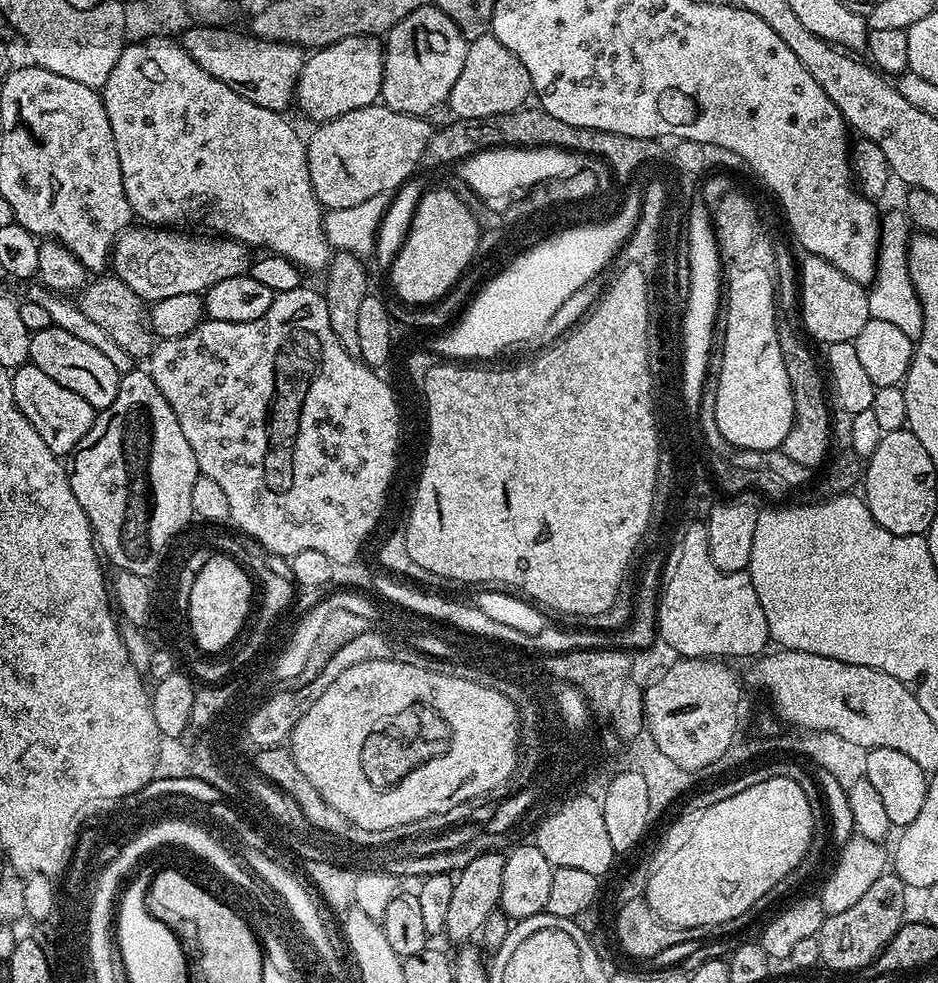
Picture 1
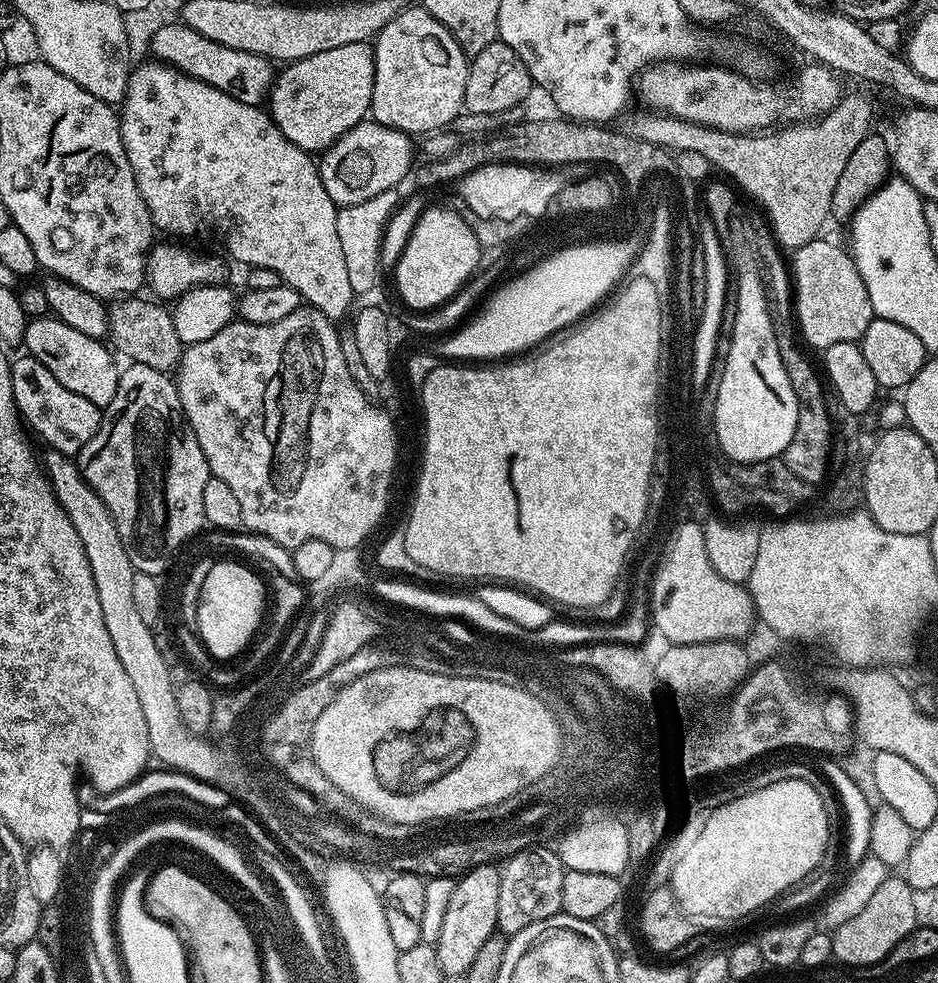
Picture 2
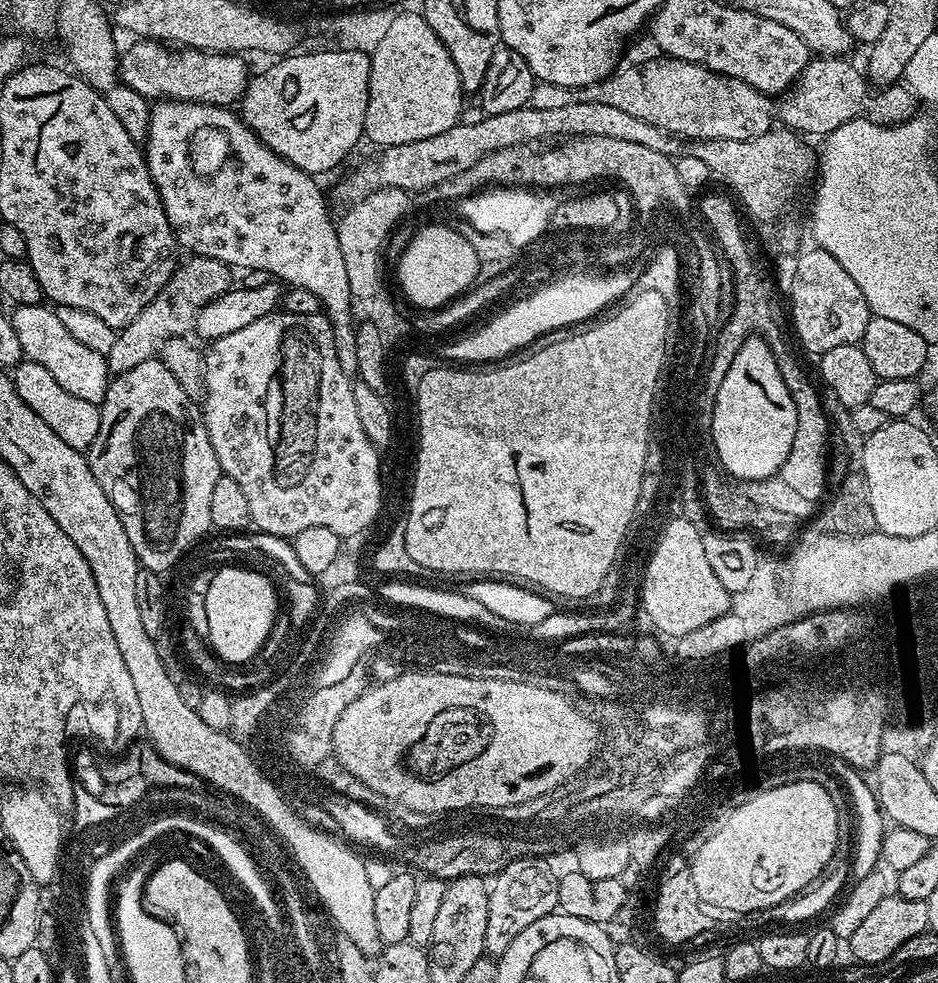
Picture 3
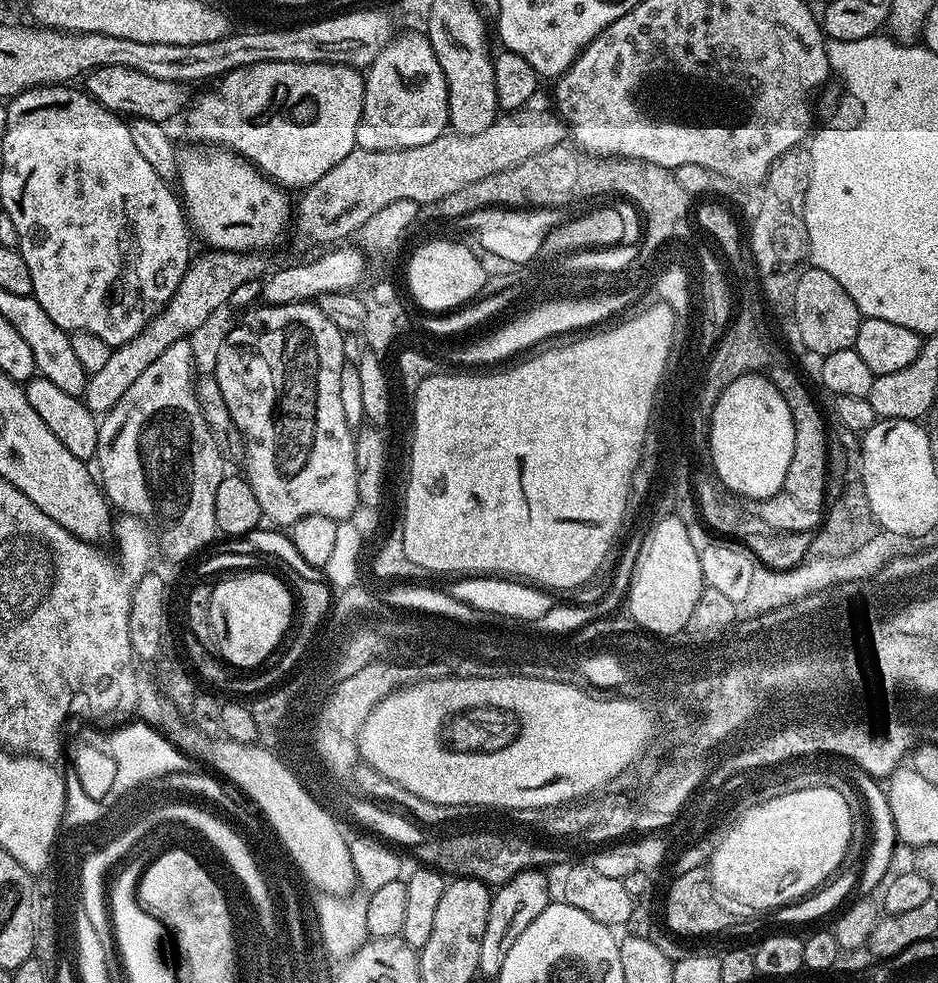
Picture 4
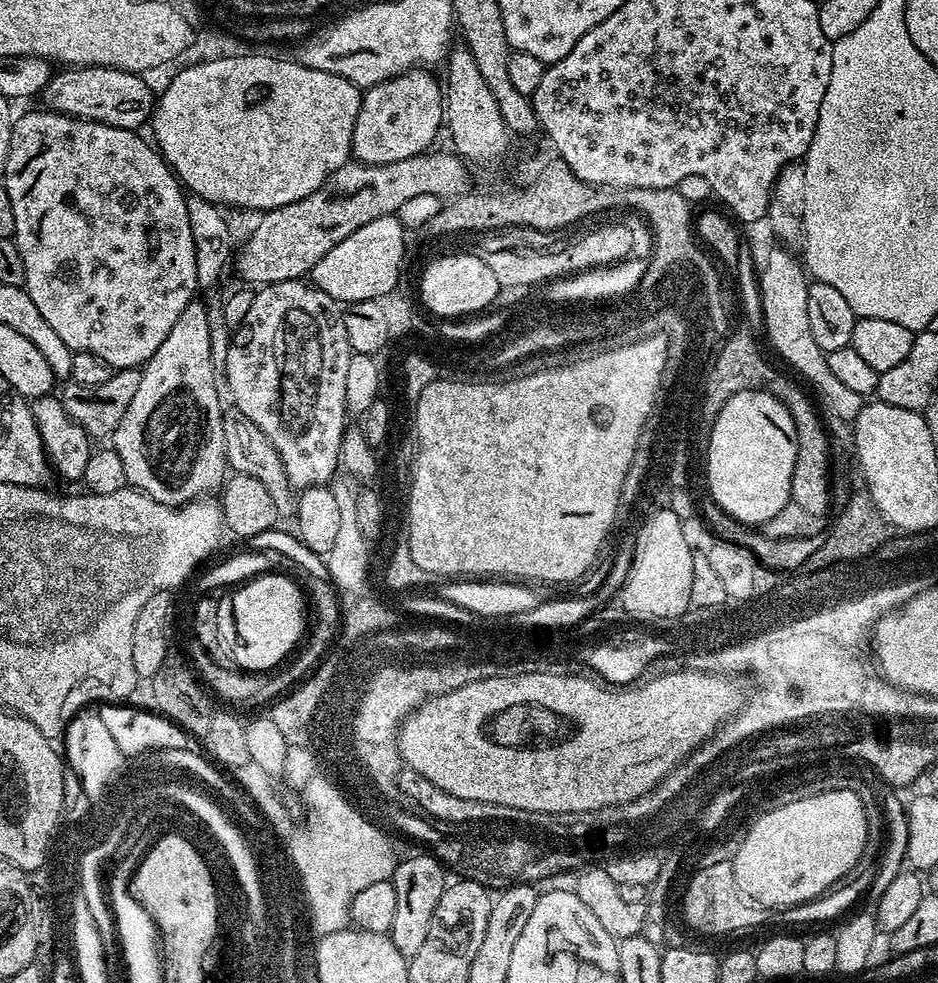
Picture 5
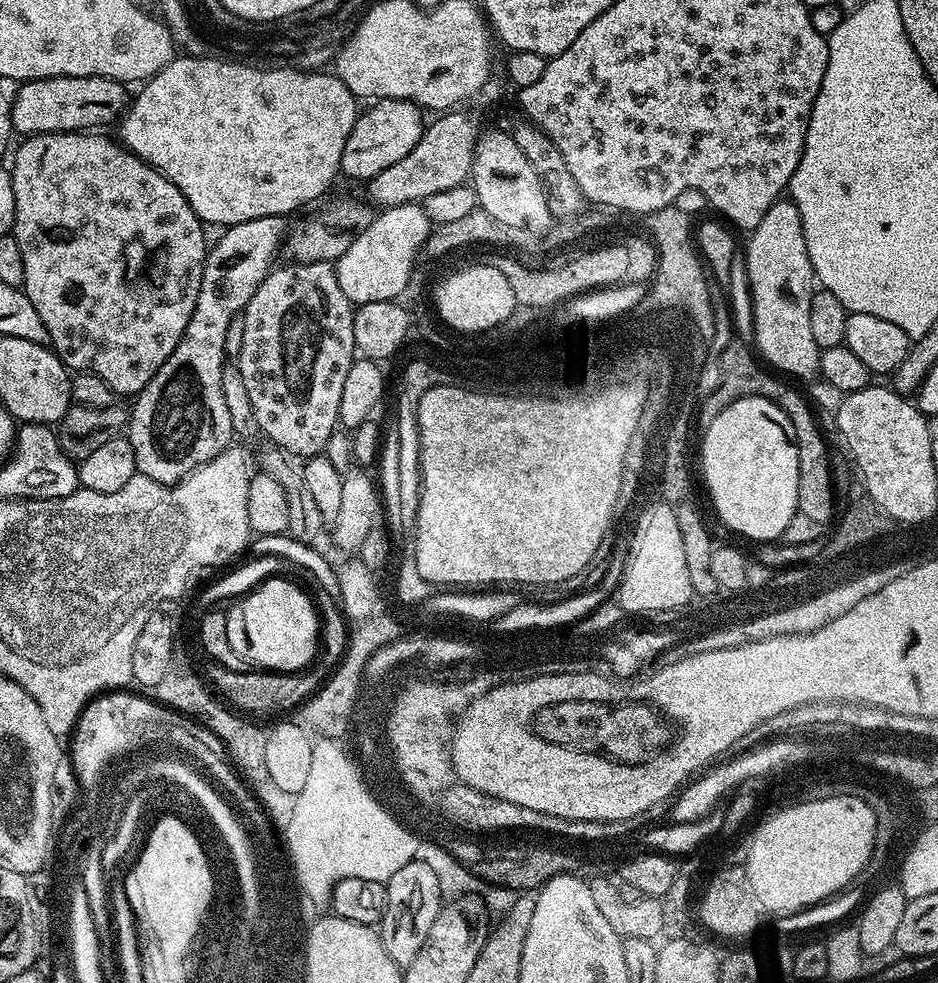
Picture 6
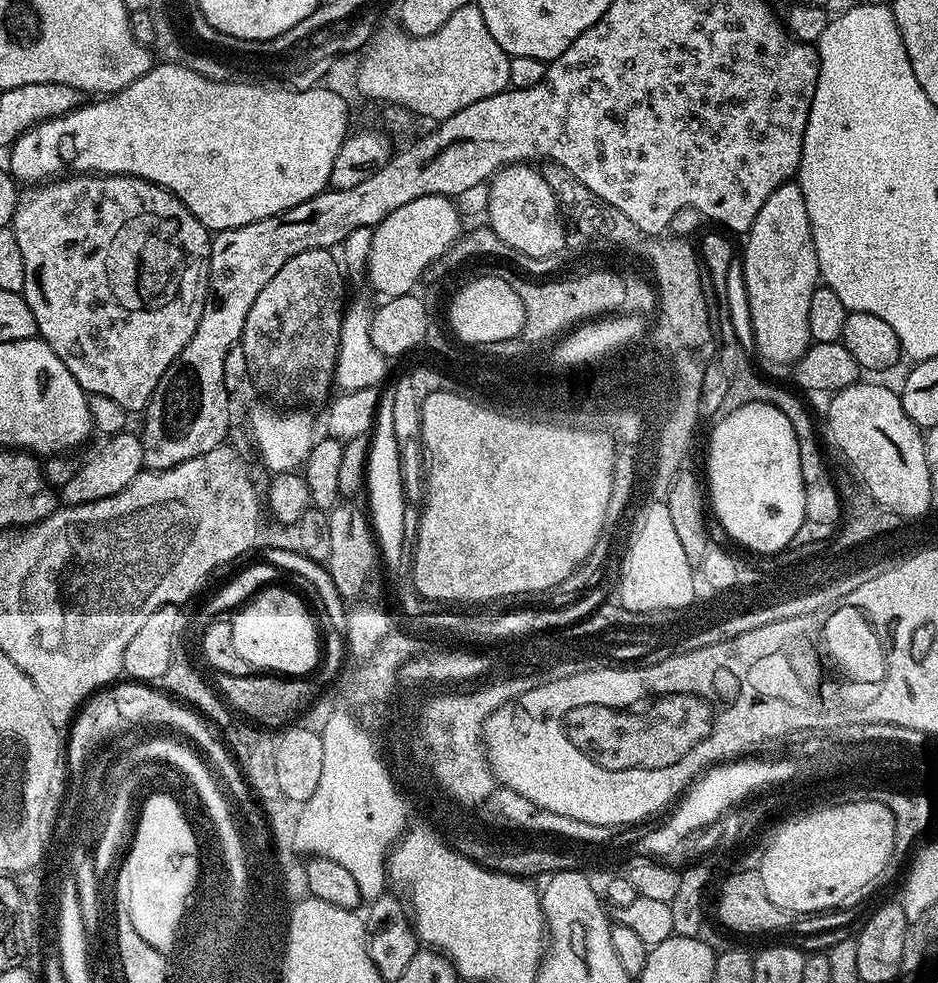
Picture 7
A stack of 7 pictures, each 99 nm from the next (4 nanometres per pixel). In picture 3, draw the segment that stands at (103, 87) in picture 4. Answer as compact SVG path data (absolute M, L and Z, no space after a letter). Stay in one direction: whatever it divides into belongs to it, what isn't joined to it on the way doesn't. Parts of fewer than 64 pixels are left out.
M147 38L137 39L136 44L132 44L128 49L123 49L122 55L119 57L119 81L130 87L132 90L137 91L149 102L159 101L161 98L166 100L189 100L195 104L218 104L221 106L232 106L237 103L243 97L245 90L248 88L248 82L250 79L250 71L244 65L245 57L240 54L233 54L231 52L203 52L201 48L186 48L181 47L179 50L173 50L167 43L159 40L150 40Z

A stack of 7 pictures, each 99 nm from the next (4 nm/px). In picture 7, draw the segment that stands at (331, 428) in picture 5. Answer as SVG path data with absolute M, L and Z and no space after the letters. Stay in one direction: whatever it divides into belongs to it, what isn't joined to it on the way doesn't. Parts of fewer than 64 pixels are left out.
M326 248L294 254L266 282L262 294L254 298L250 314L246 314L242 337L244 364L257 390L269 396L273 405L296 410L327 401L328 391L333 391L346 299L345 273L341 261L332 255Z

